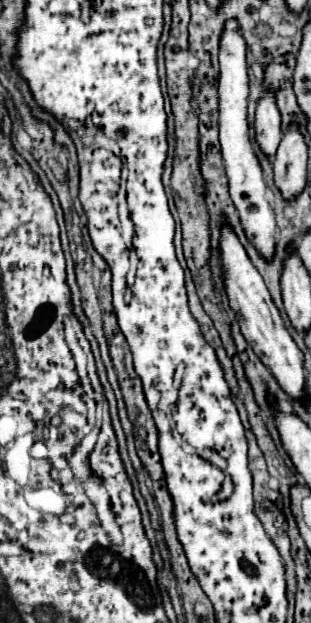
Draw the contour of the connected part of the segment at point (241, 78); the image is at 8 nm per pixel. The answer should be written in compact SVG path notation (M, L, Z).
M228 19L220 37L218 47L218 59L220 59L220 79L218 79L218 123L220 123L220 145L222 145L222 157L226 175L230 181L230 197L234 207L240 213L240 223L246 231L246 237L250 243L266 257L270 259L274 255L274 211L270 203L266 201L266 179L262 165L254 153L252 141L250 141L250 125L248 125L248 67L246 67L246 41L240 31L238 19Z

